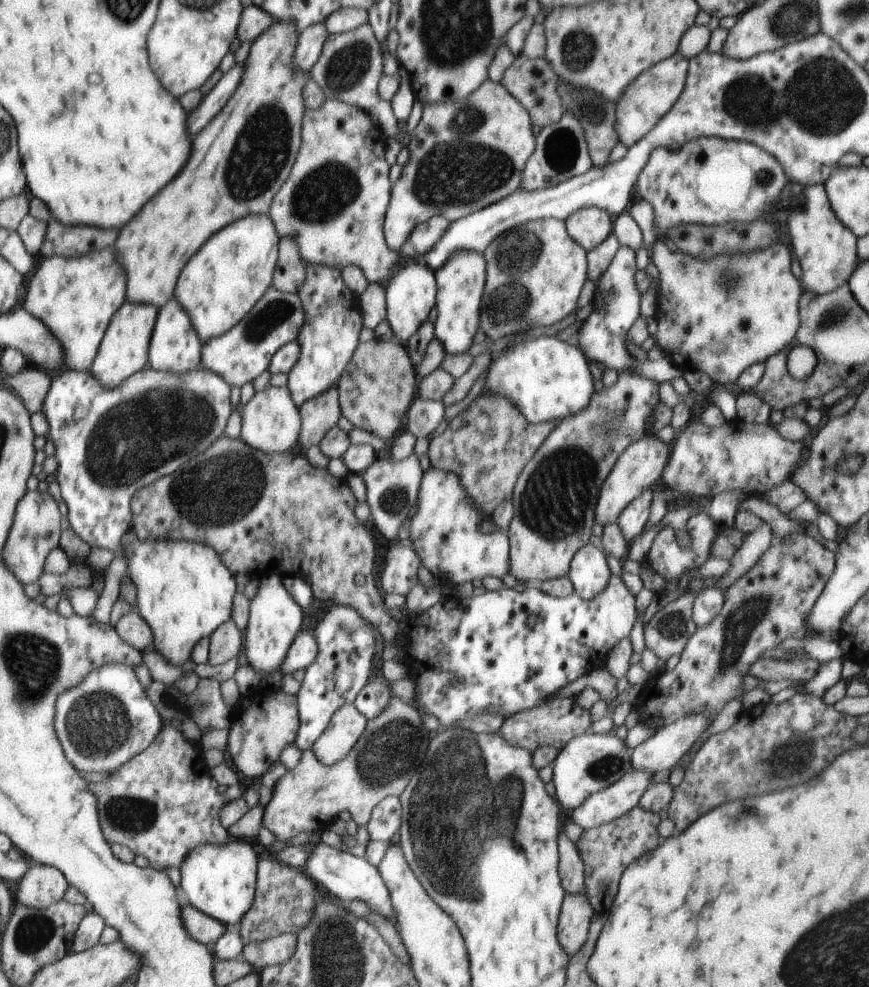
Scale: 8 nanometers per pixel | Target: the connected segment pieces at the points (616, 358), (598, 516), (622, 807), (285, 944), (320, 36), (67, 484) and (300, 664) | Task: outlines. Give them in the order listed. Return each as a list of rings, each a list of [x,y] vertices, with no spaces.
[[[621,246],[617,254],[612,257],[608,268],[598,279],[593,294],[593,309],[579,328],[576,346],[585,355],[589,364],[598,363],[603,368],[614,368],[618,374],[631,369],[641,377],[646,377],[659,385],[661,382],[670,382],[672,378],[682,377],[683,370],[668,357],[662,358],[659,362],[649,359],[638,360],[626,349],[628,331],[641,314],[641,293],[634,280],[636,270],[635,252]]]
[[[646,434],[637,441],[629,444],[629,447],[617,458],[610,474],[602,483],[597,507],[595,508],[595,522],[603,526],[606,523],[616,523],[619,514],[642,491],[651,489],[655,483],[661,480],[665,466],[669,460],[670,448],[654,434]]]
[[[630,769],[618,782],[589,796],[569,817],[583,829],[608,824],[639,806],[640,797],[650,786],[650,771]]]
[[[284,933],[274,938],[244,945],[242,958],[256,968],[276,967],[291,959],[297,947],[297,936]]]
[[[316,23],[312,27],[305,28],[297,40],[295,48],[295,67],[297,71],[304,71],[307,75],[313,64],[317,63],[321,55],[323,44],[329,37],[325,23]]]
[[[146,366],[146,368],[141,371],[135,372],[132,376],[124,379],[114,388],[108,388],[105,385],[102,385],[101,381],[92,374],[92,371],[88,370],[75,371],[64,368],[60,374],[53,374],[51,387],[48,391],[46,400],[44,401],[42,412],[46,415],[46,420],[50,427],[46,439],[51,440],[56,447],[55,457],[58,460],[56,480],[58,486],[60,486],[62,500],[64,500],[66,508],[68,508],[68,522],[71,524],[70,528],[85,543],[88,543],[90,547],[98,546],[108,550],[114,550],[115,553],[118,552],[118,550],[122,548],[120,545],[120,538],[128,532],[128,528],[132,527],[130,505],[136,491],[156,482],[156,480],[164,475],[176,472],[184,462],[188,462],[188,460],[193,459],[194,456],[202,454],[208,446],[224,434],[229,416],[234,409],[232,403],[230,403],[230,390],[232,390],[232,387],[222,377],[219,377],[208,369],[202,368],[177,373],[157,371]]]
[[[306,630],[300,631],[286,653],[280,670],[283,674],[293,674],[305,668],[316,658],[317,642],[313,634]]]

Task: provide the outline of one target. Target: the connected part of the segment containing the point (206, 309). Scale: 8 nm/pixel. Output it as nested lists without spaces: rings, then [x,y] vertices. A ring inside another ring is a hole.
[[[254,214],[216,232],[190,258],[173,294],[187,312],[202,342],[220,336],[237,325],[271,286],[279,239],[271,216]]]

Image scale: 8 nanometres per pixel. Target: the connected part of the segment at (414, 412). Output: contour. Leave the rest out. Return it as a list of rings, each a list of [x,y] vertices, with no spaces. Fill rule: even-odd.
[[[416,395],[407,410],[407,431],[415,438],[430,438],[438,424],[444,420],[445,407],[443,401],[423,399]]]

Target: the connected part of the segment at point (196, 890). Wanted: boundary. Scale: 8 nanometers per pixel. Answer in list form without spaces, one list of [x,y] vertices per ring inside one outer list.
[[[230,836],[230,841],[224,844],[204,843],[194,847],[182,861],[179,887],[195,909],[223,922],[229,929],[237,929],[254,900],[258,861],[254,848],[246,840]]]

